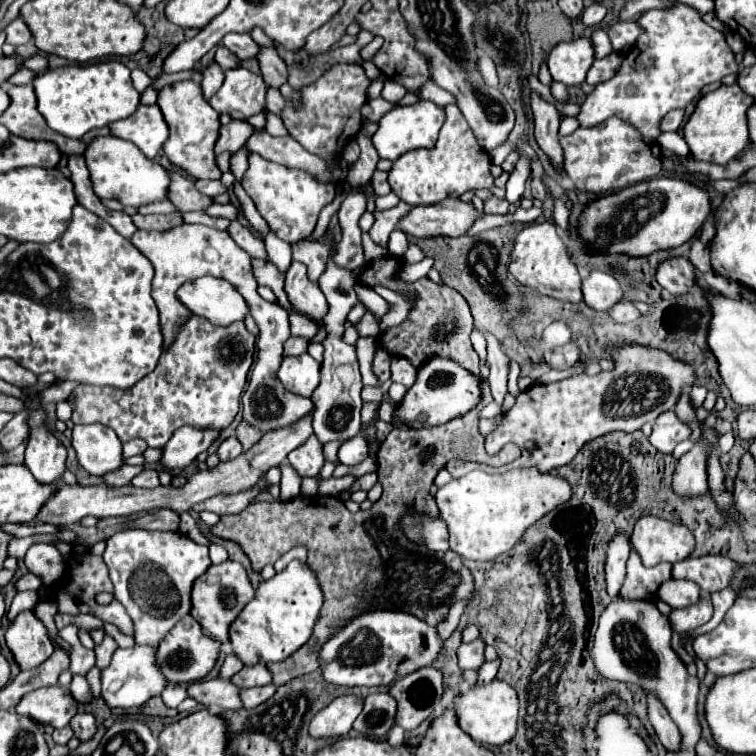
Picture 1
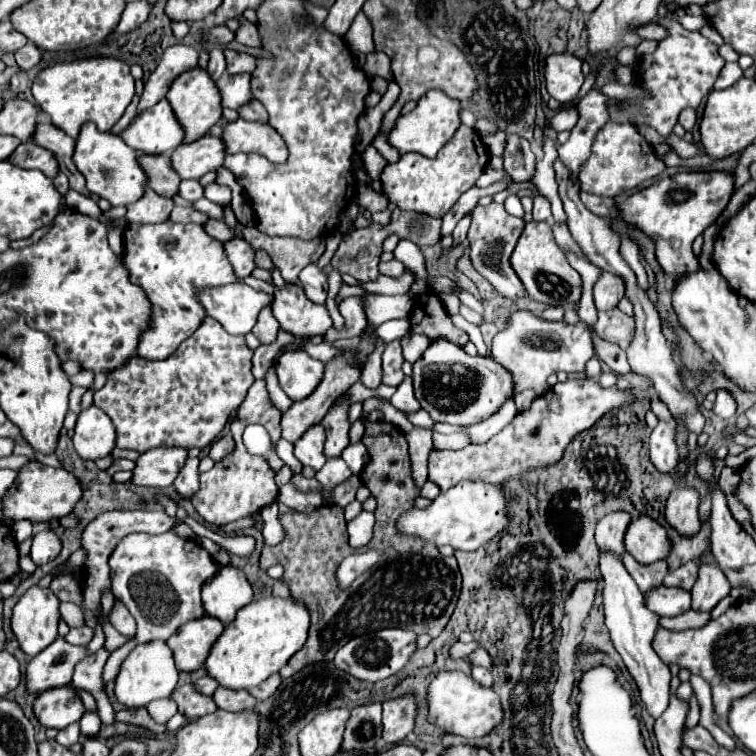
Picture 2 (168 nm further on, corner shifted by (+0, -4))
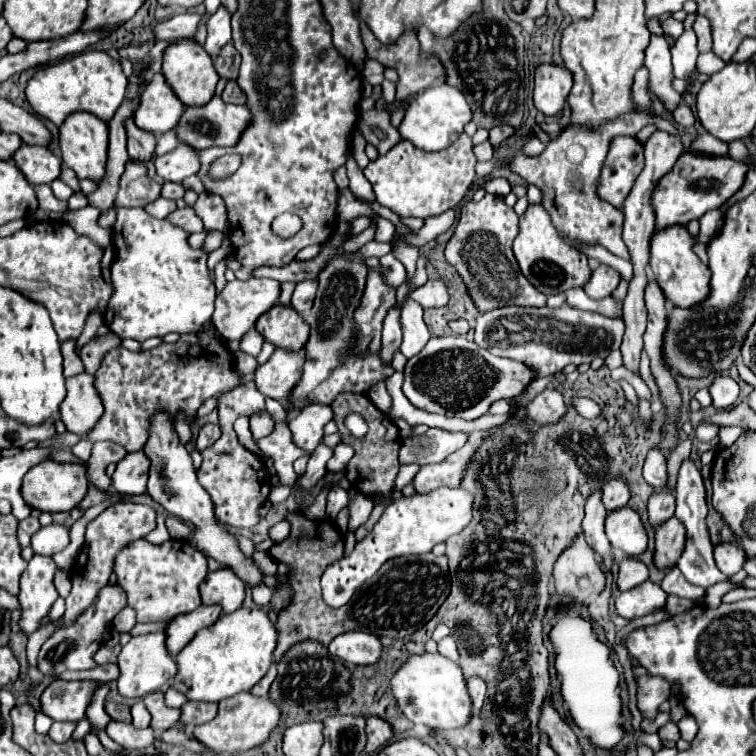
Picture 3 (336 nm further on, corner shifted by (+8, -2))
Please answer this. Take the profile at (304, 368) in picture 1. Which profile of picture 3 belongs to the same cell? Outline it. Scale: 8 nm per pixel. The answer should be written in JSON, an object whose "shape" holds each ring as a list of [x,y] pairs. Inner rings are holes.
{"shape":[[[277,348],[273,356],[255,370],[255,384],[263,396],[273,400],[285,400],[293,392],[293,384],[301,380],[301,368],[305,364],[305,348],[297,352],[285,352]]]}

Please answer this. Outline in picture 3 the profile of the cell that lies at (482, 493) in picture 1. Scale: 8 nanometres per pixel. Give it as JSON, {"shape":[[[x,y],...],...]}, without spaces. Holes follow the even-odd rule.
{"shape":[[[437,488],[427,494],[415,494],[411,498],[403,496],[395,500],[385,508],[375,528],[361,542],[355,544],[351,554],[327,566],[327,570],[321,576],[323,600],[333,608],[347,604],[353,592],[367,578],[371,578],[383,566],[383,562],[395,556],[427,554],[433,550],[435,544],[445,542],[447,538],[467,528],[471,518],[473,518],[473,494],[467,492],[465,488]]]}

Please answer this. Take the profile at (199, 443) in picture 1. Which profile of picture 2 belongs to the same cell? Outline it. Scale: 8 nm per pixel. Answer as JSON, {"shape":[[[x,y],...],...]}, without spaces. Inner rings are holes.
{"shape":[[[153,448],[135,460],[131,482],[147,488],[167,488],[173,484],[187,450],[181,448]]]}

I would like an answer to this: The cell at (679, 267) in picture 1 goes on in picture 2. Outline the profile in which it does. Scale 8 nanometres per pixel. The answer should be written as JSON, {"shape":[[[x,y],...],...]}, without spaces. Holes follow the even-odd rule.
{"shape":[[[685,170],[673,174],[671,178],[657,180],[643,190],[637,190],[627,198],[625,204],[619,204],[619,210],[629,224],[639,226],[657,242],[659,266],[673,278],[677,278],[677,274],[683,274],[691,266],[699,266],[697,256],[691,250],[691,244],[725,210],[735,188],[733,184],[735,184],[733,172]]]}

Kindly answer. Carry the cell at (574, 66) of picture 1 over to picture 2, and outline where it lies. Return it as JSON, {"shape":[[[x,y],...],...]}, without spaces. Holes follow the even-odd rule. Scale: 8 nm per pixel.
{"shape":[[[553,54],[545,60],[547,92],[561,104],[573,102],[585,76],[581,72],[581,60],[569,54]]]}

